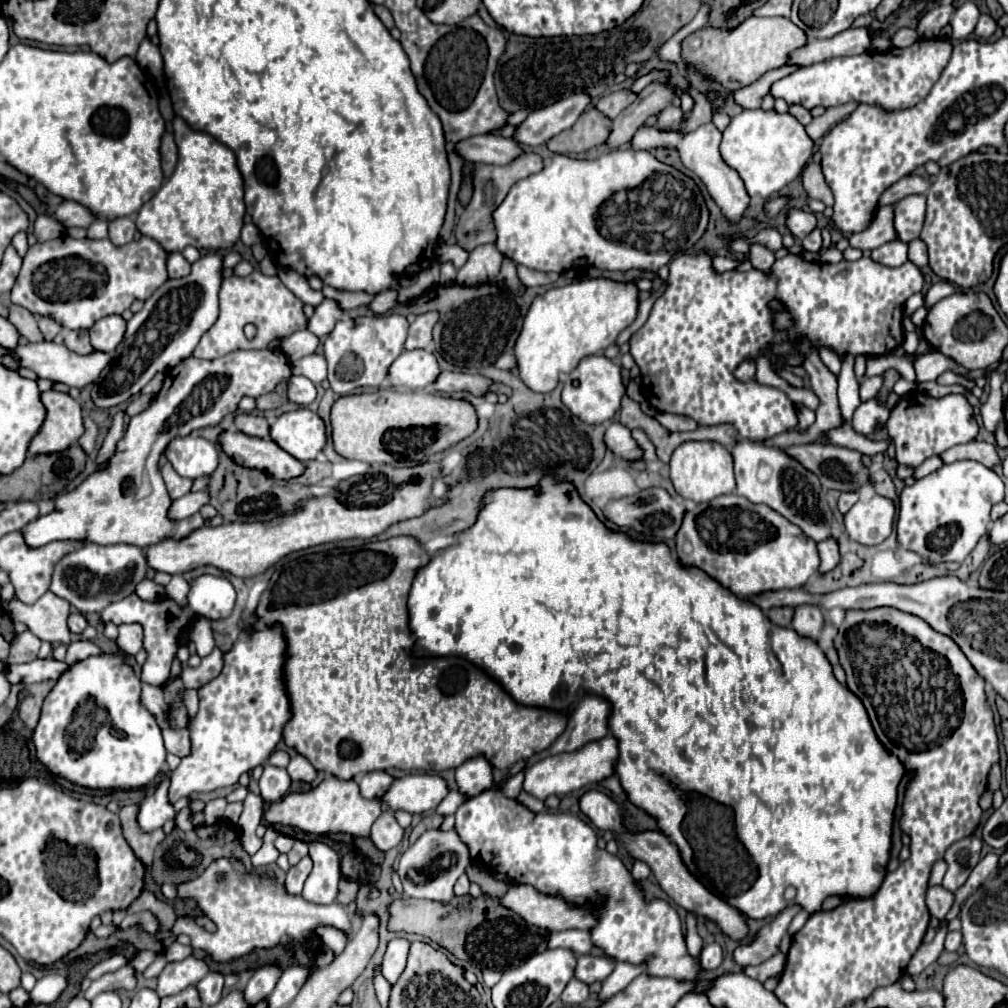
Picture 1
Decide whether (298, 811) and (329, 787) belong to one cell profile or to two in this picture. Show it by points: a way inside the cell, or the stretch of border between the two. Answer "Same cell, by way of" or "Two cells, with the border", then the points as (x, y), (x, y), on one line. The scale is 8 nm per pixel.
Same cell, by way of (317, 806)

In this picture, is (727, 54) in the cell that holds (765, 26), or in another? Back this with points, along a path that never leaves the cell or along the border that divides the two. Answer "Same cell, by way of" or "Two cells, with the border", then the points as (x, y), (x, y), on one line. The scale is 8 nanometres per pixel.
Same cell, by way of (743, 33)

